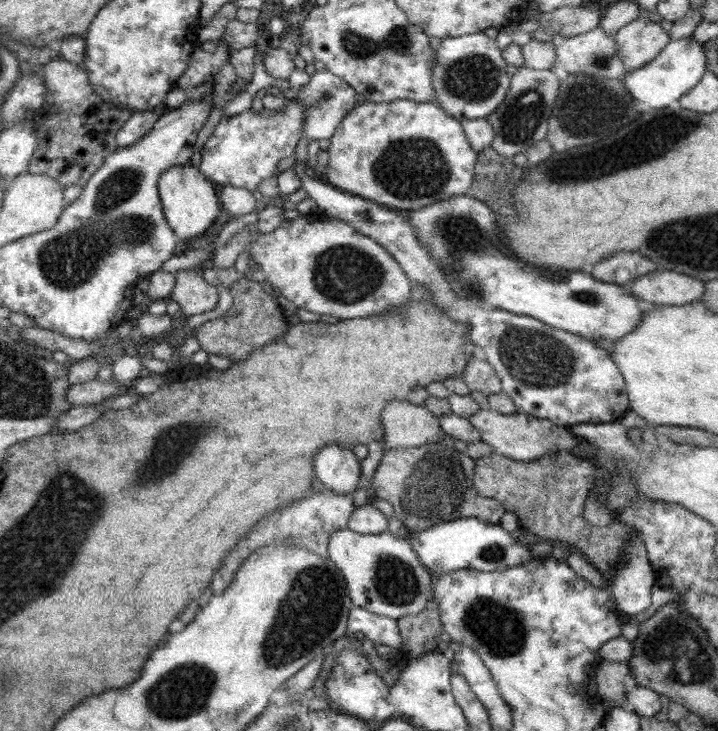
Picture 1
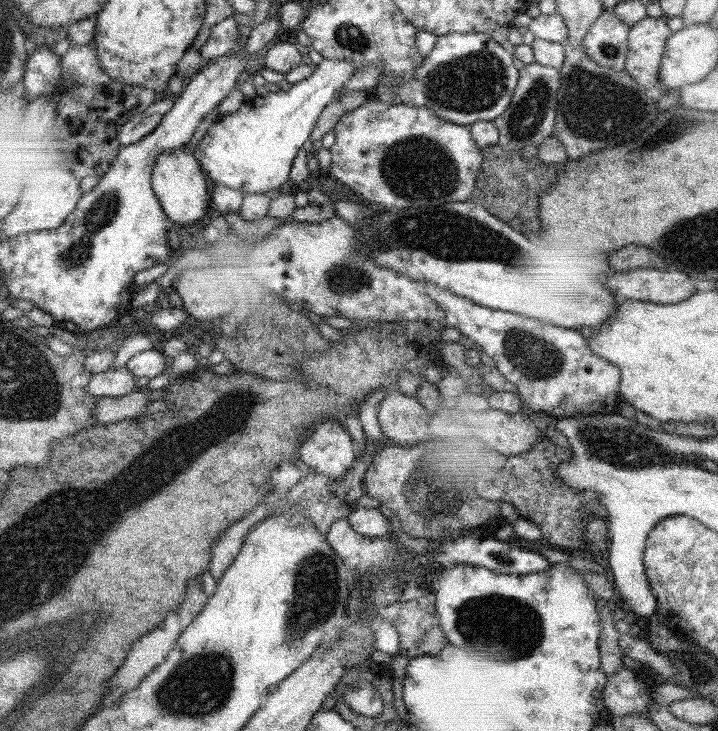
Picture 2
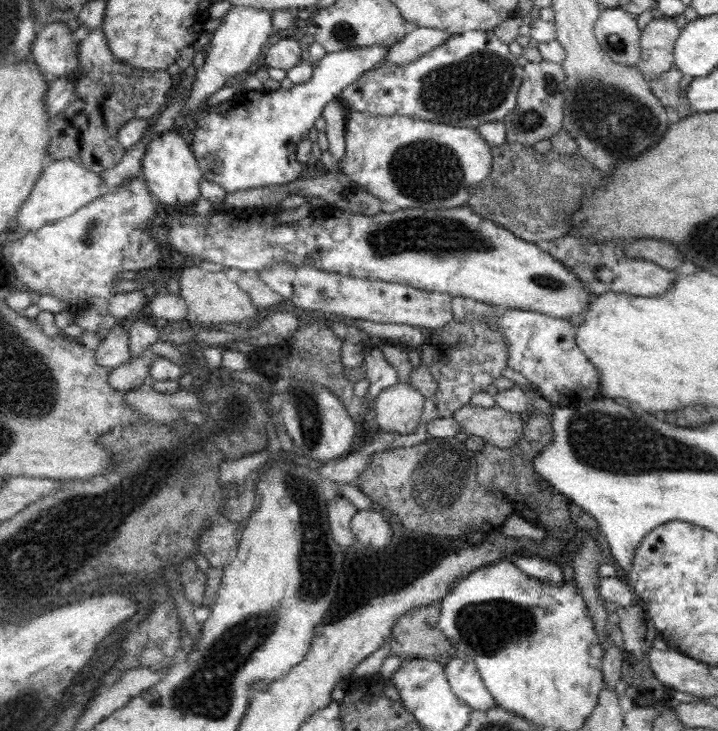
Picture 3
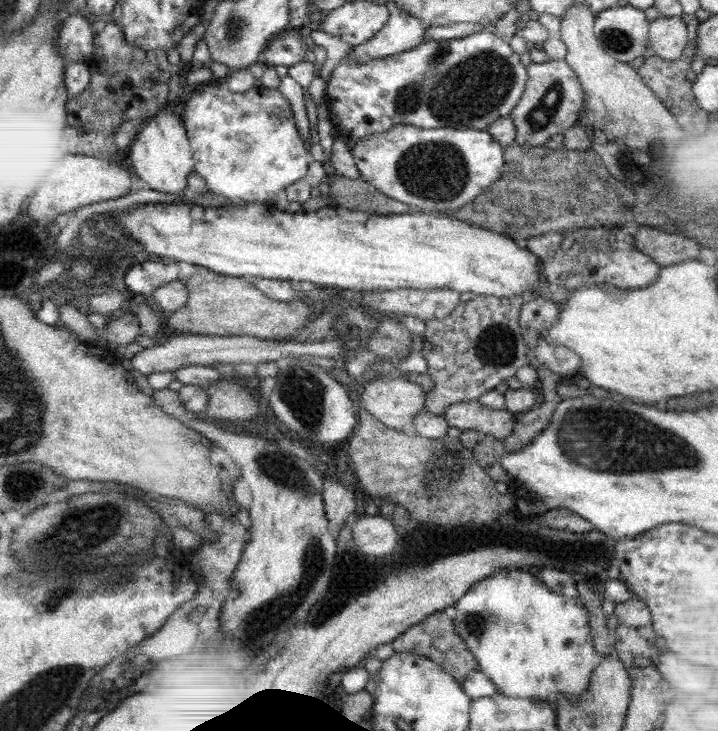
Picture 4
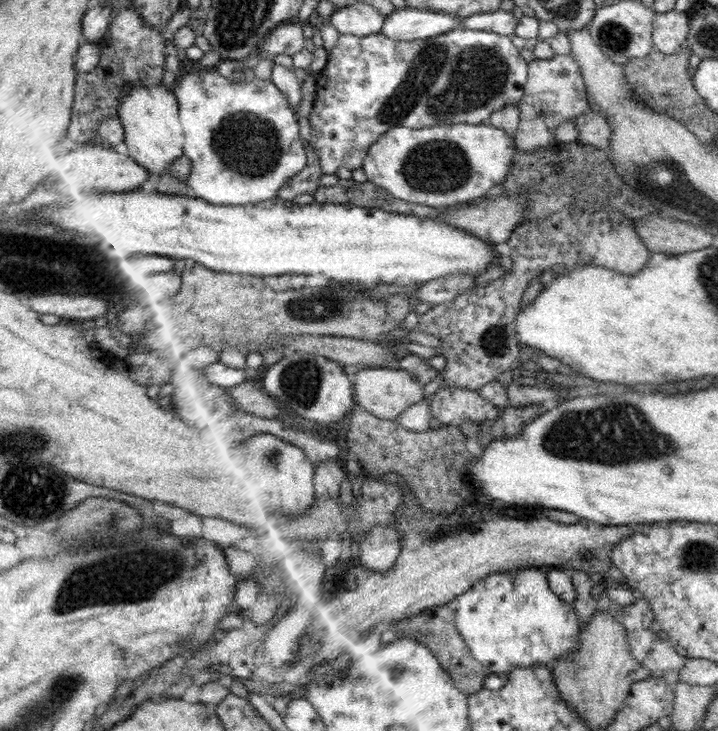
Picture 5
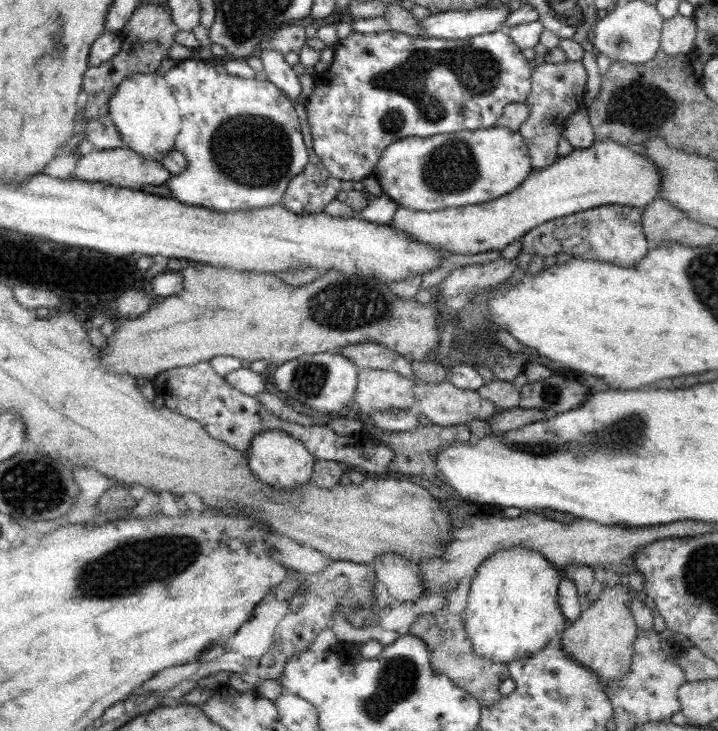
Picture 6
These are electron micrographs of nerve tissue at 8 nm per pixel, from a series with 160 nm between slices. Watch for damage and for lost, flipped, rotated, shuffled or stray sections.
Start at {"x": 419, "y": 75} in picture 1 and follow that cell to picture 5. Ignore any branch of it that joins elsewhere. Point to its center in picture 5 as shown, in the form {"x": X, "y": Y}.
{"x": 357, "y": 20}

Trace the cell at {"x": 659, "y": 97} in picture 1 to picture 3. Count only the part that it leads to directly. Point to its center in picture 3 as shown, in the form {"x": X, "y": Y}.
{"x": 707, "y": 41}

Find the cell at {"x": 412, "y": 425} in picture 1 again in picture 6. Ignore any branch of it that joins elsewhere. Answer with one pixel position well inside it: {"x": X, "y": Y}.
{"x": 377, "y": 390}

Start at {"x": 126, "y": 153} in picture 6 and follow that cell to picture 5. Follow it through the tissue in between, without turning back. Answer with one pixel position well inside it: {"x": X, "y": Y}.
{"x": 99, "y": 168}

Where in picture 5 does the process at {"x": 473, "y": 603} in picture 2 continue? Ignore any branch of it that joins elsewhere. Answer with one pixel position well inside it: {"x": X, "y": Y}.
{"x": 510, "y": 620}

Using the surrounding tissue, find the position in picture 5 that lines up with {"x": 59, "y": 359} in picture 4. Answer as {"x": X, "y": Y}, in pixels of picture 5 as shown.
{"x": 62, "y": 363}

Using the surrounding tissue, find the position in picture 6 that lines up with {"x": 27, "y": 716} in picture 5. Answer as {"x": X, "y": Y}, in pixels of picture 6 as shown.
{"x": 24, "y": 712}

